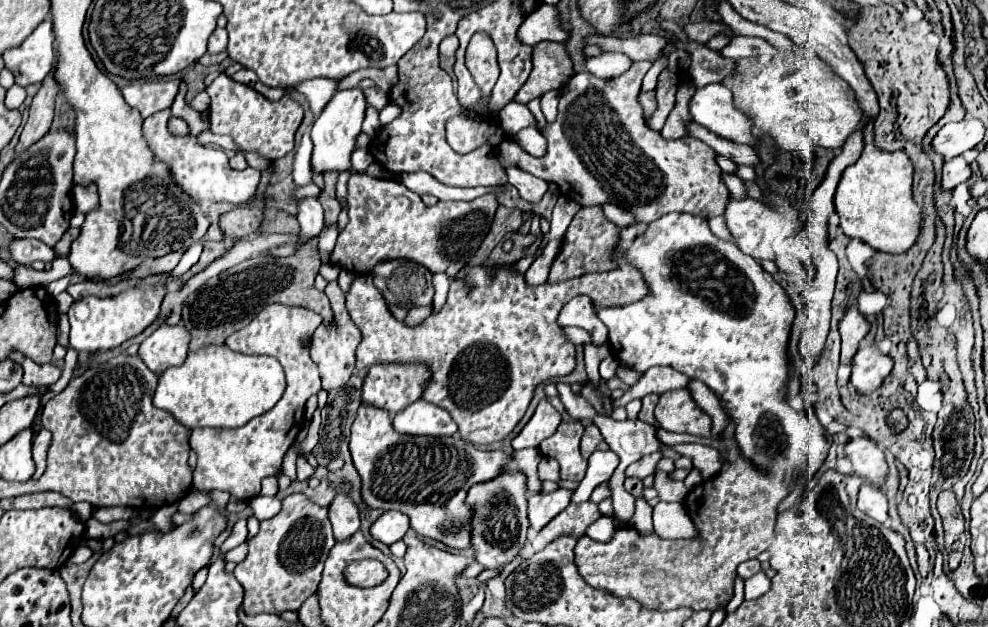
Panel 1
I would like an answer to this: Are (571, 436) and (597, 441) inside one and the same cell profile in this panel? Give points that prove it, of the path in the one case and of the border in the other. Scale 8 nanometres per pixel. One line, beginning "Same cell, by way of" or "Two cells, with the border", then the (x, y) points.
Two cells, with the border (584, 428), (580, 448), (582, 456), (585, 459), (588, 459)

